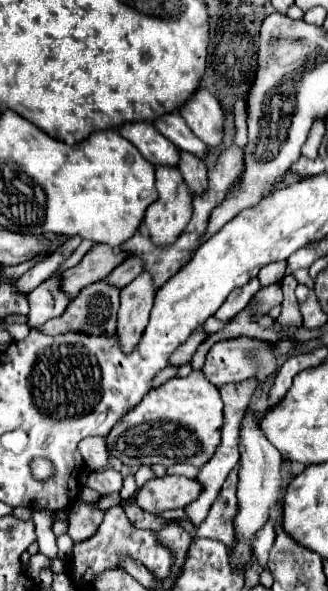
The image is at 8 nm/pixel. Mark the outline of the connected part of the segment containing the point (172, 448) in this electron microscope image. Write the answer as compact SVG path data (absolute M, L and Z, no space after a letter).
M192 371L184 379L170 379L160 389L152 389L140 401L140 405L122 417L108 433L108 451L124 465L140 467L150 463L162 463L164 467L176 463L188 463L202 469L216 445L220 445L220 425L224 421L220 391L204 377L202 371Z

